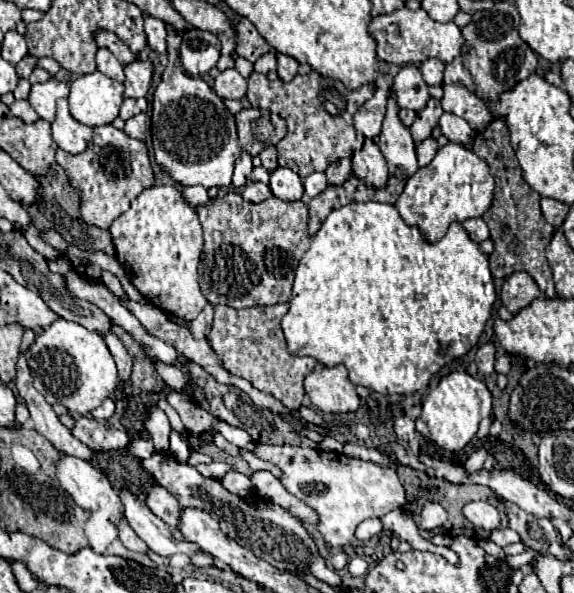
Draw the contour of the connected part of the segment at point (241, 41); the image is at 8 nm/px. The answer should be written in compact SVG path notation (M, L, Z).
M238 18L238 22L234 24L234 32L238 36L238 46L236 46L236 54L256 62L262 54L270 52L272 48L268 46L268 42L258 34L258 30L254 28L254 24L248 18Z

